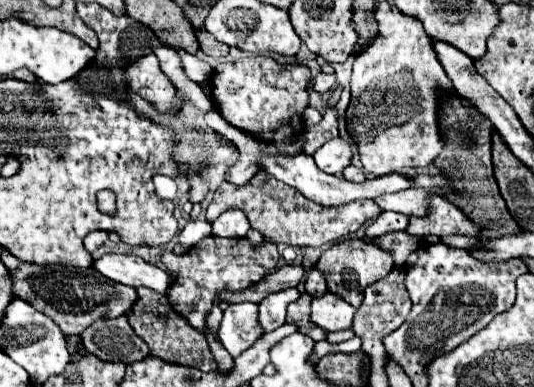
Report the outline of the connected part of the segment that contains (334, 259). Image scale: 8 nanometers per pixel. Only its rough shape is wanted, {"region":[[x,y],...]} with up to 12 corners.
{"region":[[363,239],[335,243],[315,267],[327,289],[359,307],[363,291],[393,269]]}

